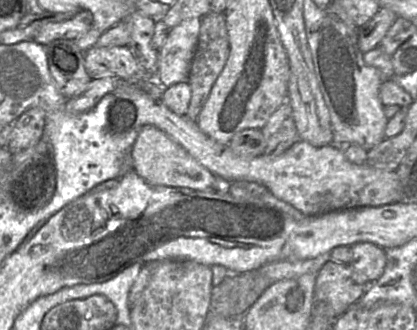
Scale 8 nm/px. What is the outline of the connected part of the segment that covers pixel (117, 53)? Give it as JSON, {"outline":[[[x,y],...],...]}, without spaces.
{"outline":[[[93,46],[85,52],[85,67],[92,79],[110,76],[142,83],[149,76],[139,66],[128,46]]]}

